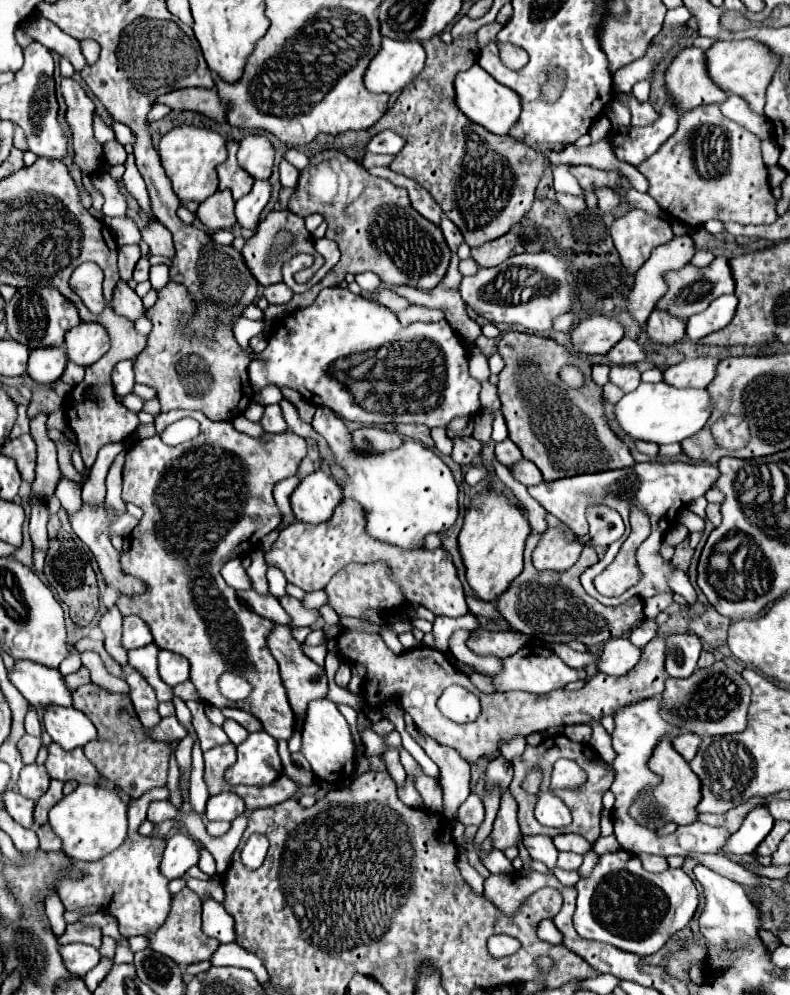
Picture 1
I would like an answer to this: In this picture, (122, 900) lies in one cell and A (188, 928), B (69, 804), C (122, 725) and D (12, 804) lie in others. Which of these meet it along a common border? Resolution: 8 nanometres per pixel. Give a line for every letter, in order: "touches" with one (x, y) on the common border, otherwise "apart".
A: touches (165, 918)
B: touches (110, 851)
C: touches (147, 790)
D: apart

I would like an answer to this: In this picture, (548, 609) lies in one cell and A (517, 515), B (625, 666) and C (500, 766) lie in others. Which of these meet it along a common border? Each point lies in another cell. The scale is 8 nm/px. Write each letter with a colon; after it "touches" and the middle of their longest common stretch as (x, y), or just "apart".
A: touches (521, 570)
B: touches (610, 639)
C: apart

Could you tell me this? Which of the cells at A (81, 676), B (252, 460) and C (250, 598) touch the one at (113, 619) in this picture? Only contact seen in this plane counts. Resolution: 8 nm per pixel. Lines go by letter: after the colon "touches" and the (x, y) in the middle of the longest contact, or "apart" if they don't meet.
A: apart
B: touches (119, 610)
C: apart

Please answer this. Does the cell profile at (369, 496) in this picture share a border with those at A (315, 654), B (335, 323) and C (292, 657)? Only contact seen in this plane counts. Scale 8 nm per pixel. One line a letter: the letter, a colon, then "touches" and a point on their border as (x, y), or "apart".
A: apart
B: touches (332, 411)
C: apart

